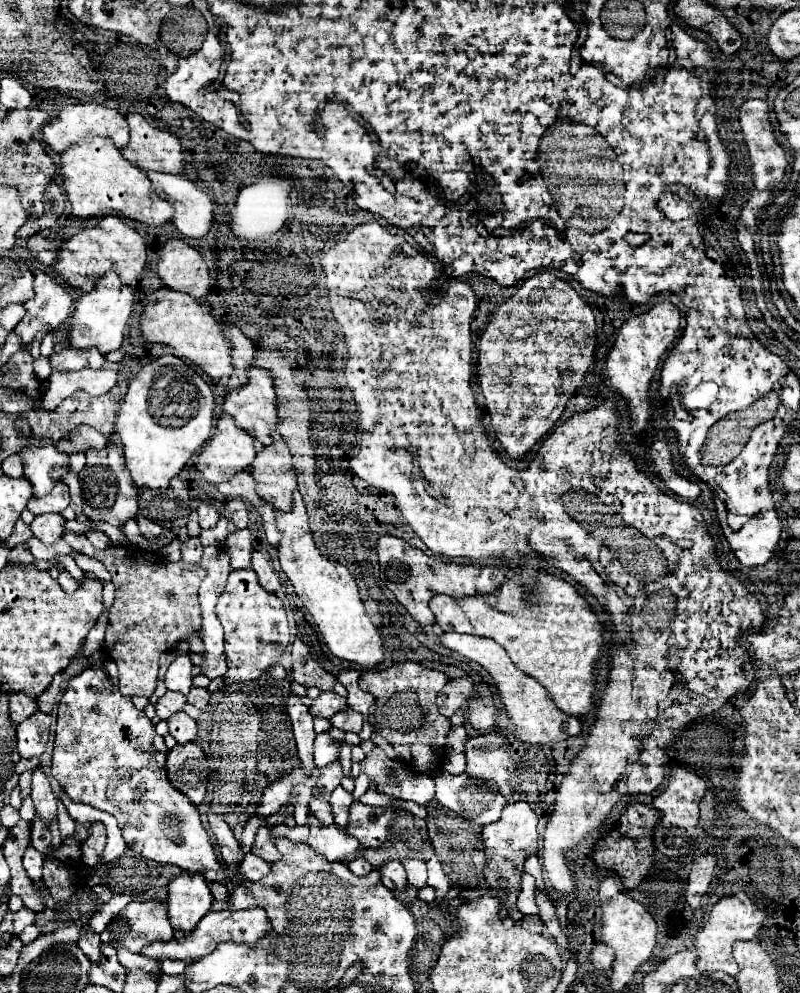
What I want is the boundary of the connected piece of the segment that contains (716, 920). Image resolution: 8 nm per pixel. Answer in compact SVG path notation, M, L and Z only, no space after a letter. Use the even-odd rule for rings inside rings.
M737 892L731 896L725 896L719 900L719 904L713 906L713 912L705 926L701 928L701 934L697 934L697 968L701 972L723 972L729 976L735 976L739 972L739 966L733 958L733 944L737 940L753 940L761 928L761 922L765 922L767 910L757 906L745 892Z

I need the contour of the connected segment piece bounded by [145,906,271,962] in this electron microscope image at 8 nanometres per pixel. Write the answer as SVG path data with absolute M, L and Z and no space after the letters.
M255 906L255 908L247 908L247 910L219 910L219 912L209 912L199 924L197 930L193 930L193 934L187 934L183 938L175 938L173 942L157 942L157 946L149 946L149 950L145 950L145 956L155 958L155 960L165 960L165 958L177 958L177 960L193 960L193 958L201 958L207 956L215 950L217 944L221 942L241 942L241 944L249 944L255 946L261 938L265 938L265 934L269 934L271 930L271 922L265 916L265 910Z

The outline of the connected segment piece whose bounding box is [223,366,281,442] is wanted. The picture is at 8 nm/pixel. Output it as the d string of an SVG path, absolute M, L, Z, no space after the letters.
M253 366L249 370L249 382L241 390L227 392L223 412L231 414L237 426L253 430L253 436L263 442L263 430L273 430L281 424L271 372Z

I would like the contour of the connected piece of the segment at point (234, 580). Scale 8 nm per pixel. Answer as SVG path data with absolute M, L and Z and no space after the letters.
M253 568L231 570L225 592L217 602L217 618L225 628L225 654L227 654L227 674L229 684L257 680L285 654L289 646L289 624L283 602L261 590L257 574Z

